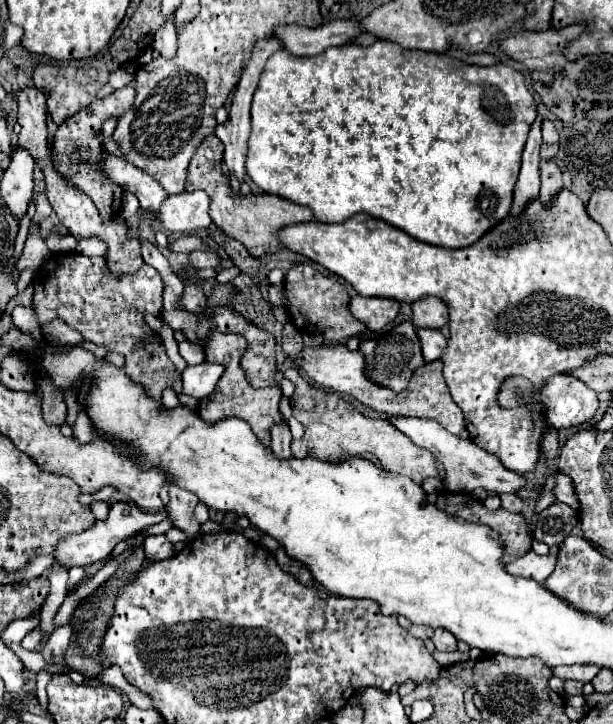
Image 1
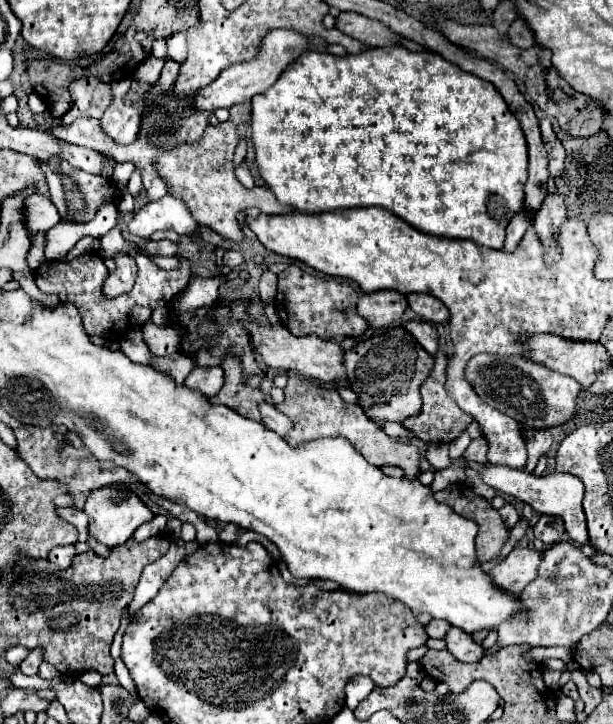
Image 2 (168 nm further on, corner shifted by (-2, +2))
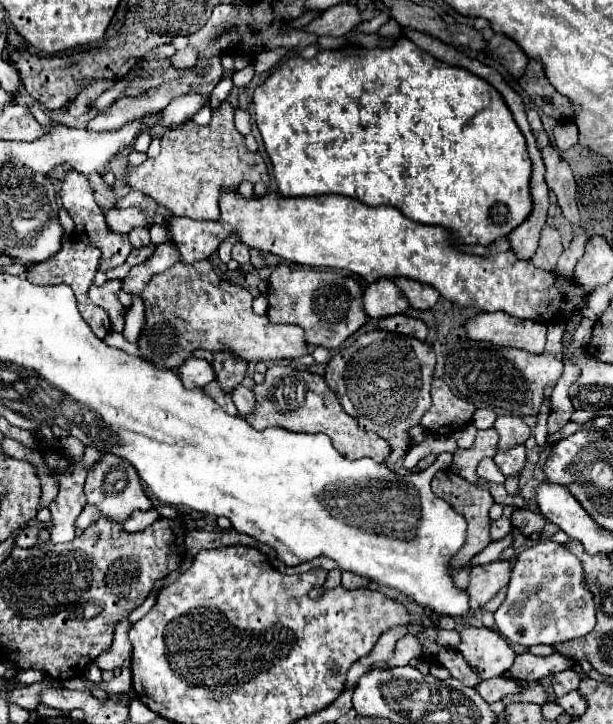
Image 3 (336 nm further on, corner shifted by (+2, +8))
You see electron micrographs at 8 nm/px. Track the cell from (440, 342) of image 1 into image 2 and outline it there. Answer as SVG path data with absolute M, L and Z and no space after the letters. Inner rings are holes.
M408 320L408 322L404 322L402 328L404 328L406 332L410 332L410 334L420 342L420 346L422 346L426 352L436 354L436 350L438 350L438 334L436 334L436 328L434 328L434 326L426 324L426 322L422 322L422 320Z

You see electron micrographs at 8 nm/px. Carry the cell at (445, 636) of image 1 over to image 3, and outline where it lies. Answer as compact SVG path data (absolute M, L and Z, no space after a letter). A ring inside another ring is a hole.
M468 626L460 630L460 638L458 652L480 672L484 680L502 676L502 672L506 672L516 658L510 644L494 630Z

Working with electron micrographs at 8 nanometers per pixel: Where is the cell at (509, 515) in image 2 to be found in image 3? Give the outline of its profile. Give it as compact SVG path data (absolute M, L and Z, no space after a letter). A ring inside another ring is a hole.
M500 516L500 518L494 520L492 526L490 526L490 536L492 536L492 540L500 540L500 538L504 538L504 536L510 532L510 528L512 528L510 518Z

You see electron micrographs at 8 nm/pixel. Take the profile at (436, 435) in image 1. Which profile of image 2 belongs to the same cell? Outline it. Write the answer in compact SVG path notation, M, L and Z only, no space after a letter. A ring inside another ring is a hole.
M484 464L484 468L480 470L480 476L494 490L524 500L526 504L530 504L540 514L560 518L564 522L564 528L566 528L572 542L590 544L588 530L586 530L586 520L584 520L584 510L582 510L584 484L576 476L558 474L558 472L548 474L548 476L536 476L536 474L530 474L526 470L514 470L514 468L506 468L506 466L494 466L494 464Z

